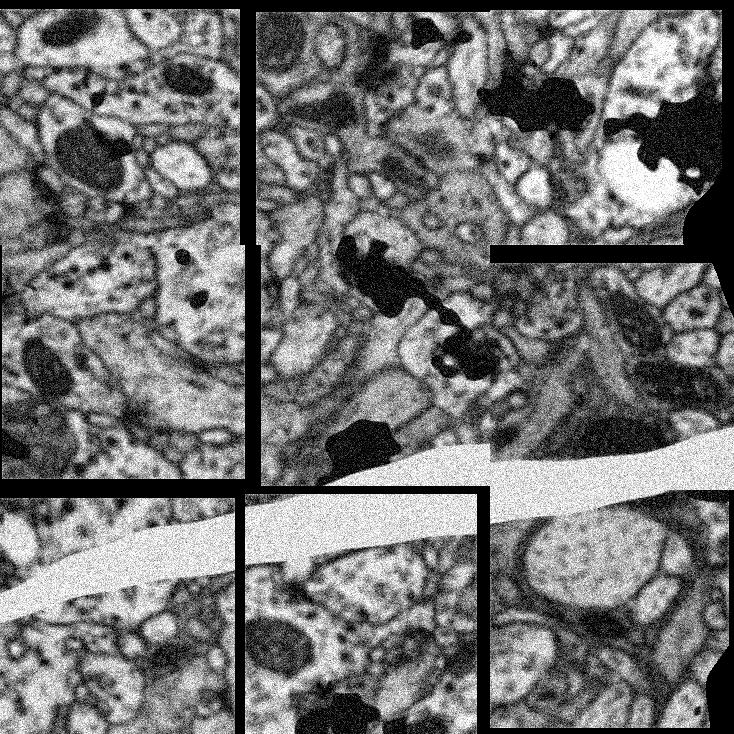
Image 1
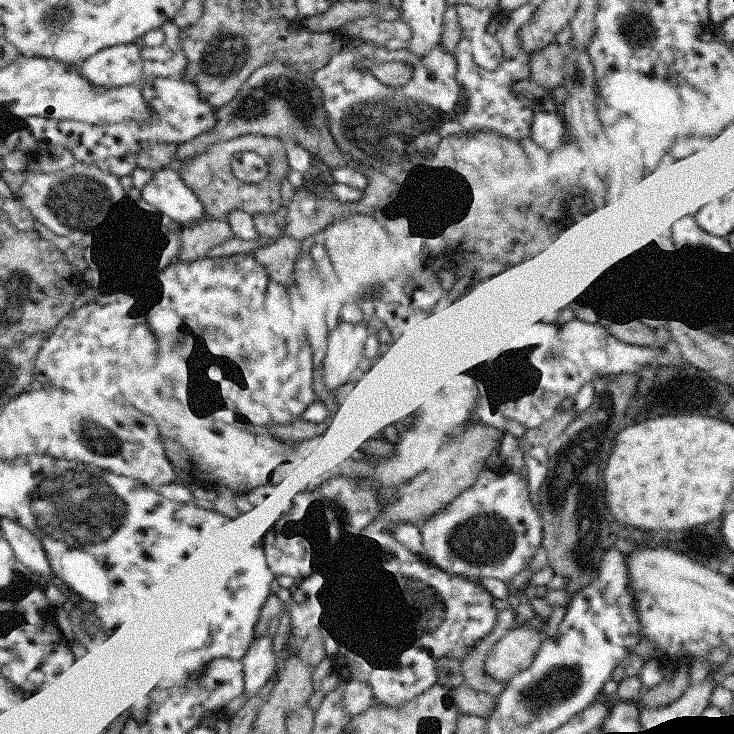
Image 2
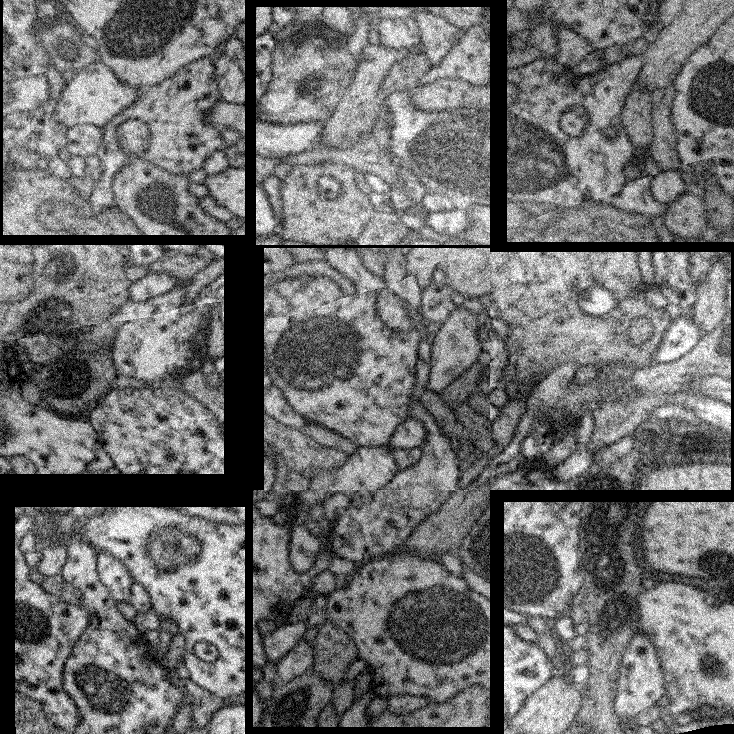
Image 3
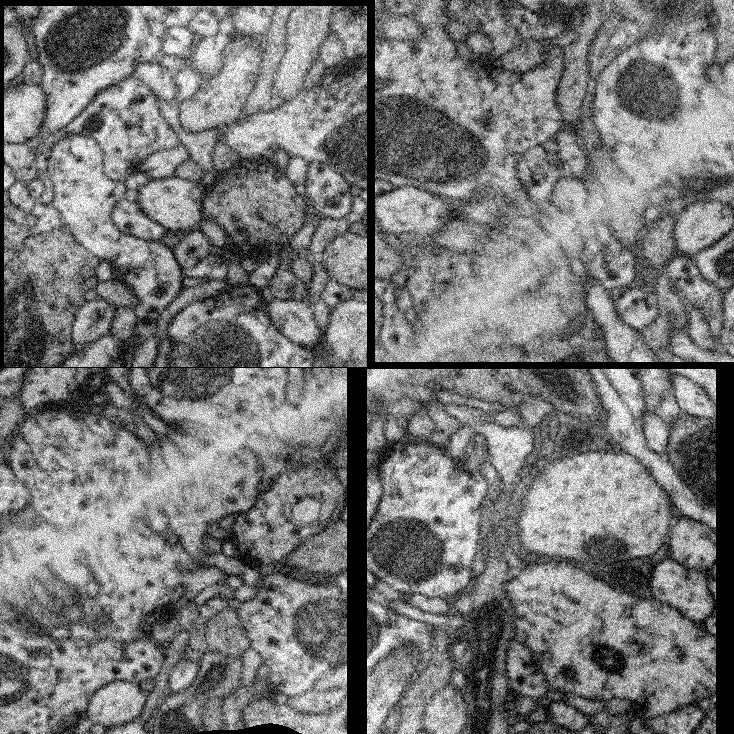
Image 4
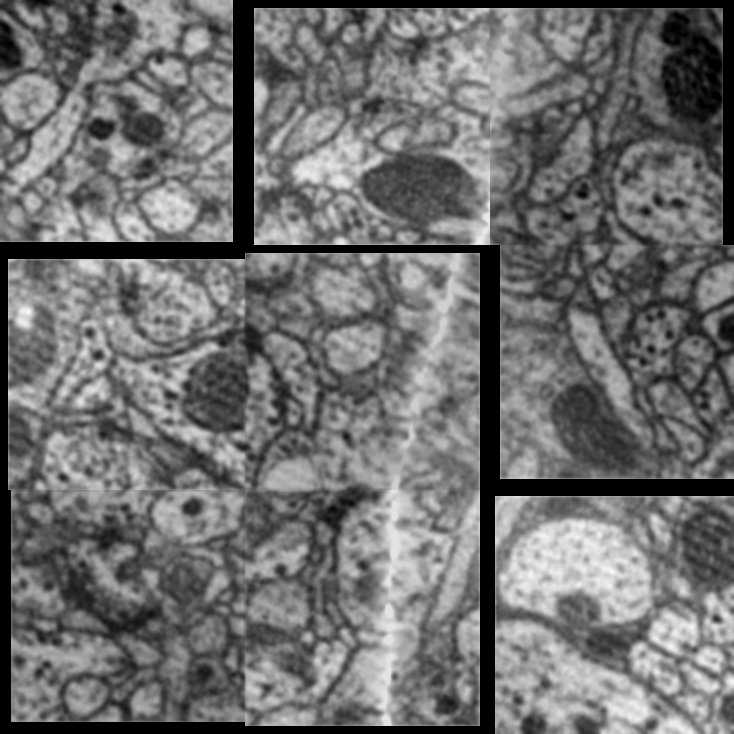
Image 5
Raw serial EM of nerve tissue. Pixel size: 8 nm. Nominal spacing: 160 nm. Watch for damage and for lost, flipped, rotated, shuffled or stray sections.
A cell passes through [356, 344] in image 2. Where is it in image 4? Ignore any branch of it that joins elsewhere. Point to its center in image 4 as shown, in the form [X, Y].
[354, 325]

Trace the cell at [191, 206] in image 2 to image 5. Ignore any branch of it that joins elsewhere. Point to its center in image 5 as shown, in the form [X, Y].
[172, 209]

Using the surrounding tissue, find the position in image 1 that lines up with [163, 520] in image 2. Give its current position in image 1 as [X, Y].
[106, 459]

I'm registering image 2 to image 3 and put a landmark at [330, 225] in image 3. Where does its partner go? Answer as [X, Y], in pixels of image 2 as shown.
[247, 207]

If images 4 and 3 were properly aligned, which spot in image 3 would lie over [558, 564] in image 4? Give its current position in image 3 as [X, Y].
[667, 580]

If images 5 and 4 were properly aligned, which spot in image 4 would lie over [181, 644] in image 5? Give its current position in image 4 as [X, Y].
[198, 632]

